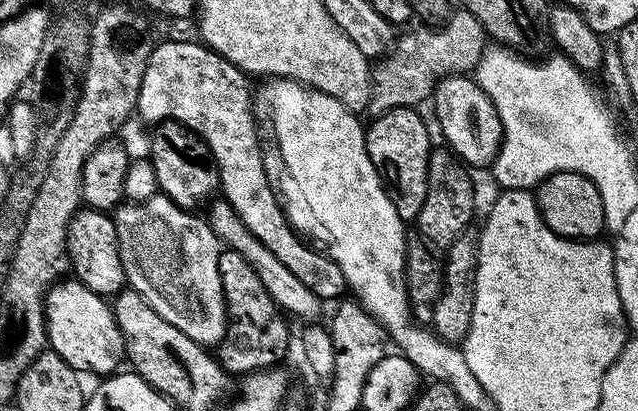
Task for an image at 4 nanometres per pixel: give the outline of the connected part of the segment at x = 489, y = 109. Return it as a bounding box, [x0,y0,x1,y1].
[432,74,502,167]

